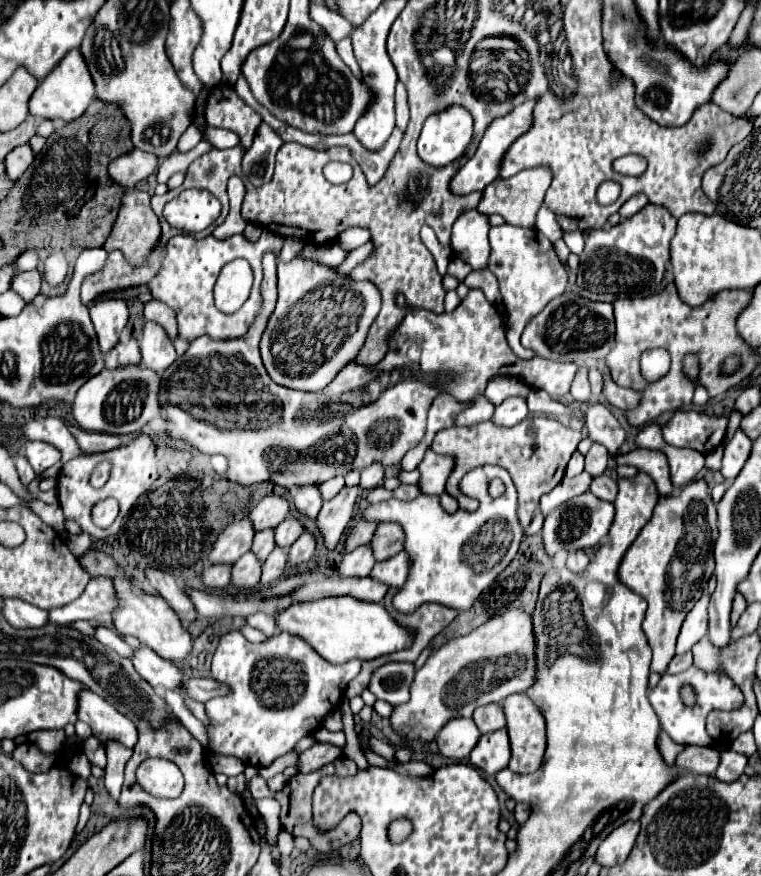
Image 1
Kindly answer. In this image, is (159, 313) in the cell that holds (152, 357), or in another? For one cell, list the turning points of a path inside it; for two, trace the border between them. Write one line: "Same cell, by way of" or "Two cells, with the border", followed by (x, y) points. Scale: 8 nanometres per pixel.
Two cells, with the border (146, 321), (155, 322), (155, 324), (160, 324), (161, 328), (165, 329), (167, 336), (169, 336), (169, 338), (173, 341)

